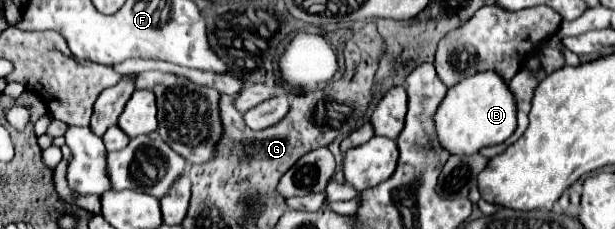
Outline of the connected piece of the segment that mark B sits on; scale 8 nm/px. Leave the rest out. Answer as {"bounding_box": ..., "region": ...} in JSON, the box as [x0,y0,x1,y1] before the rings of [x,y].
{"bounding_box":[435,71,517,155],"region":[[[497,71],[477,73],[447,91],[447,97],[437,109],[435,123],[441,145],[451,151],[451,155],[473,155],[481,147],[497,145],[511,137],[517,127],[517,101]]]}

